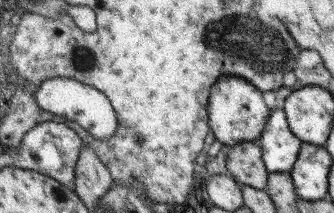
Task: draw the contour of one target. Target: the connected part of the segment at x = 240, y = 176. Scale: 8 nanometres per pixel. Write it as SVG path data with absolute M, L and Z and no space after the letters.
M240 141L228 150L226 167L228 175L236 182L264 190L267 187L269 172L262 160L262 150L258 142Z

